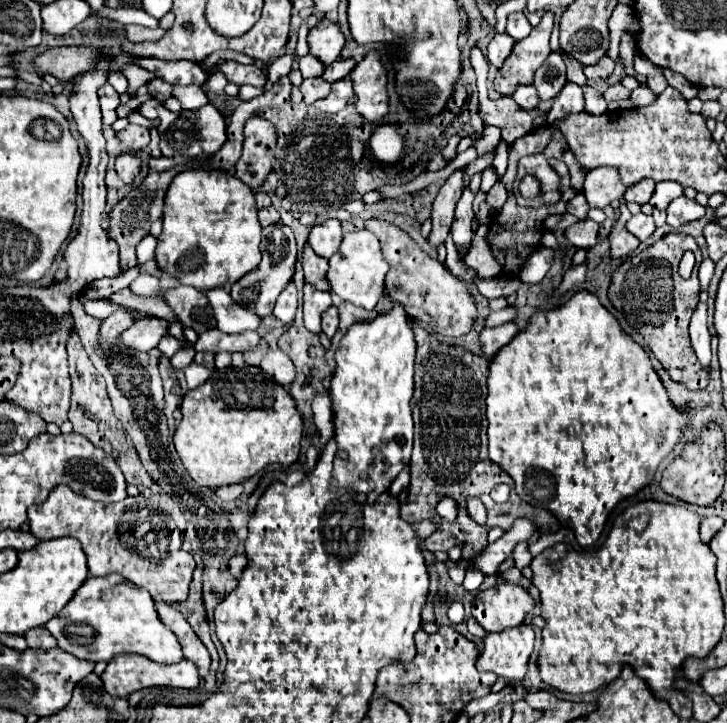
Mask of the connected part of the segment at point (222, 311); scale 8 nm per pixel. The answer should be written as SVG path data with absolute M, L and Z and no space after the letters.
M217 289L217 291L207 291L205 293L209 299L209 305L213 309L213 315L217 319L217 329L223 333L243 333L247 329L257 329L259 327L259 317L251 315L245 307L239 307L227 289Z

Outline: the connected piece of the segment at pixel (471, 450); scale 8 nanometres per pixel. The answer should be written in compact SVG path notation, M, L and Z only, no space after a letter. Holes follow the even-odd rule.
M411 321L417 341L415 357L415 395L413 395L413 421L415 421L415 443L411 457L411 485L409 499L401 503L401 515L407 521L429 519L437 523L437 531L423 541L423 549L449 551L455 543L465 543L463 559L479 553L487 545L487 533L493 527L509 529L517 517L535 521L541 531L559 531L561 523L547 509L537 509L525 503L517 493L505 503L495 503L489 493L495 485L513 485L513 479L487 457L487 367L489 361L475 355L461 345L441 343L435 335L421 329ZM443 497L453 497L459 505L459 517L455 523L447 523L435 511L435 505ZM467 497L481 499L487 507L487 523L479 525L467 511Z

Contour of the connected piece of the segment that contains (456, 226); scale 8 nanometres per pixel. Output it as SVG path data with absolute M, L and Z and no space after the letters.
M465 187L463 197L459 199L455 209L451 235L459 251L465 251L473 237L473 199L475 199L475 193L469 187Z

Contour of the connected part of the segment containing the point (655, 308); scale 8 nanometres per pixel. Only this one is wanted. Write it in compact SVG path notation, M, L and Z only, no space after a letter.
M683 233L663 235L657 243L653 243L635 257L637 263L629 263L627 257L613 273L609 299L615 309L625 315L627 323L637 327L637 331L645 337L645 343L661 361L661 365L669 371L673 381L683 383L687 389L705 389L709 383L709 373L697 361L687 331L691 315L699 301L697 267L689 279L681 279L677 273L677 265L685 251L693 251L697 257L697 265L701 263L701 251L695 239Z

